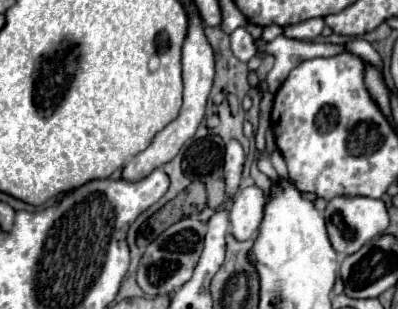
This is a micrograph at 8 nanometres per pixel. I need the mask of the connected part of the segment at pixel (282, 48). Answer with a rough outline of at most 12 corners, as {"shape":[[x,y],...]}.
{"shape":[[288,36],[256,40],[274,56],[266,82],[275,94],[292,68],[316,56],[346,52],[344,46],[302,42]]}

